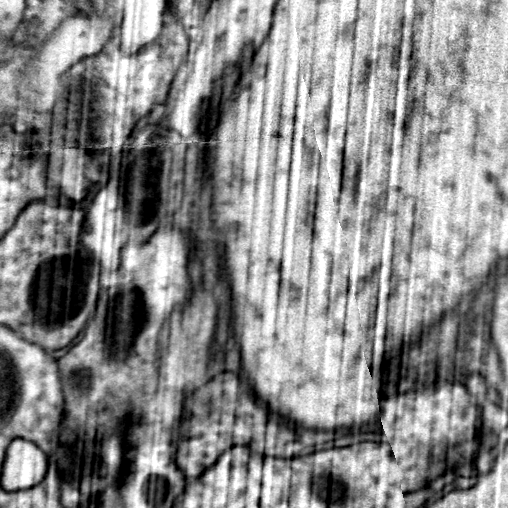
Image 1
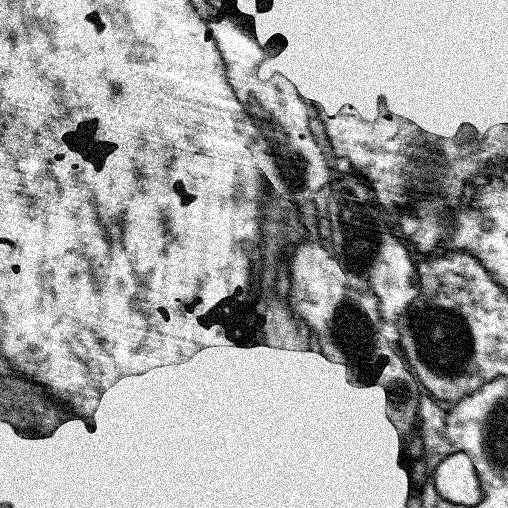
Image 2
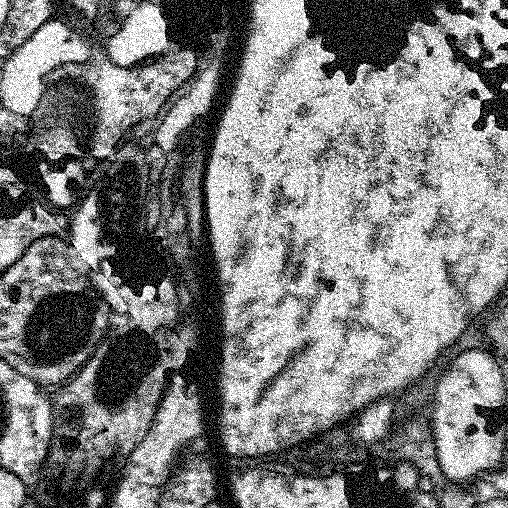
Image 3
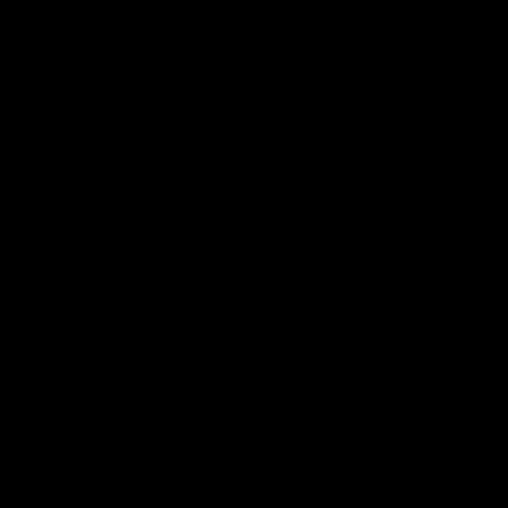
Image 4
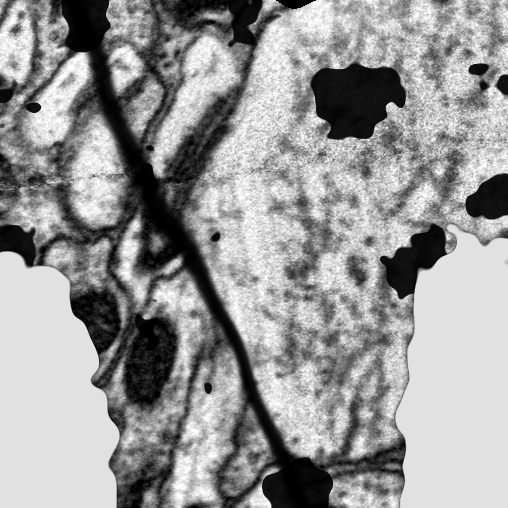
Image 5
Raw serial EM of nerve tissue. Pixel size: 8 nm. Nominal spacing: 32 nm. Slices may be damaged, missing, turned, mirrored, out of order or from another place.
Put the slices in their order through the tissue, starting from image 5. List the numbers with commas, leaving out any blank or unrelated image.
5, 3, 1, 2

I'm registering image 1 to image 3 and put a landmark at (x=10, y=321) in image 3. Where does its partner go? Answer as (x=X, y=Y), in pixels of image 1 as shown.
(x=11, y=292)

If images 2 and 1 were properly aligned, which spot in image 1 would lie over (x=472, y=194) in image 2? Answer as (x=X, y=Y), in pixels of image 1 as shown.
(x=29, y=142)

